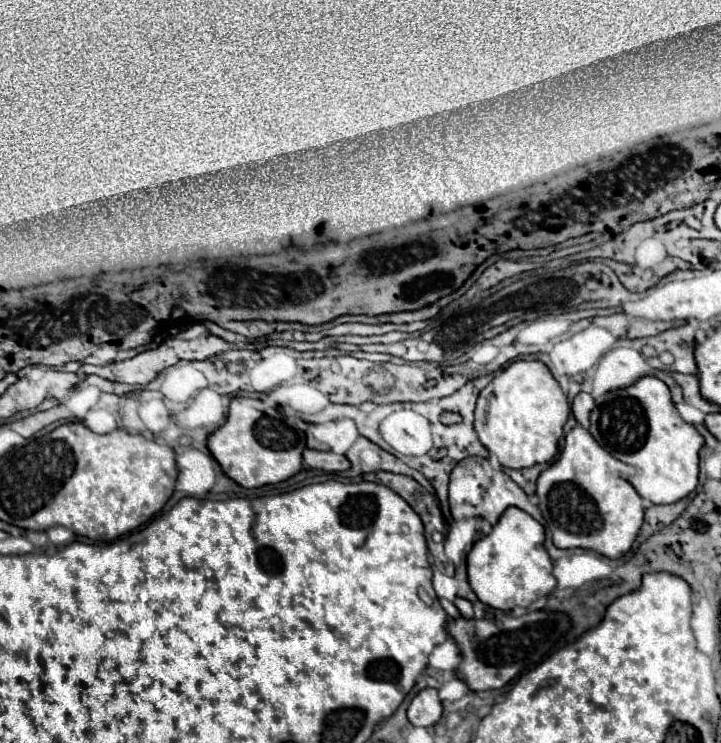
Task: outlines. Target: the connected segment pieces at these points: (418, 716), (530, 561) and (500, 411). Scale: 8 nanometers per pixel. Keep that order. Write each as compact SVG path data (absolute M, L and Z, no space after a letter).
M422 689L414 701L408 707L408 719L412 725L420 725L420 727L432 727L436 725L436 721L442 719L442 701L438 697L436 689Z
M508 507L492 533L480 539L468 553L468 581L478 599L500 611L514 607L530 607L536 599L550 595L556 589L552 575L552 559L544 547L544 527L526 511Z
M514 361L482 389L474 429L480 443L498 457L502 467L526 469L554 459L568 415L568 397L548 367L542 361Z

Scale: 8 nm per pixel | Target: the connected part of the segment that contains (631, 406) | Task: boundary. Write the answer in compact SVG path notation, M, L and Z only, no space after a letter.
M646 375L630 387L596 397L590 433L610 455L636 467L638 475L628 481L642 499L656 505L670 505L696 489L704 437L676 413L670 389L658 377Z

